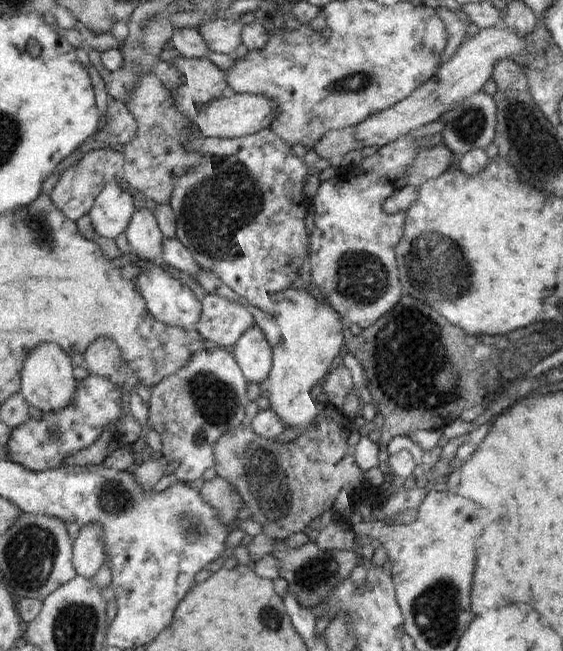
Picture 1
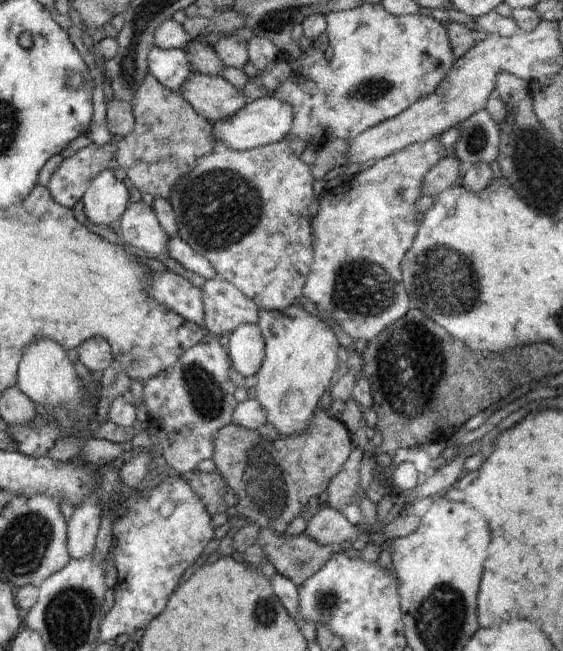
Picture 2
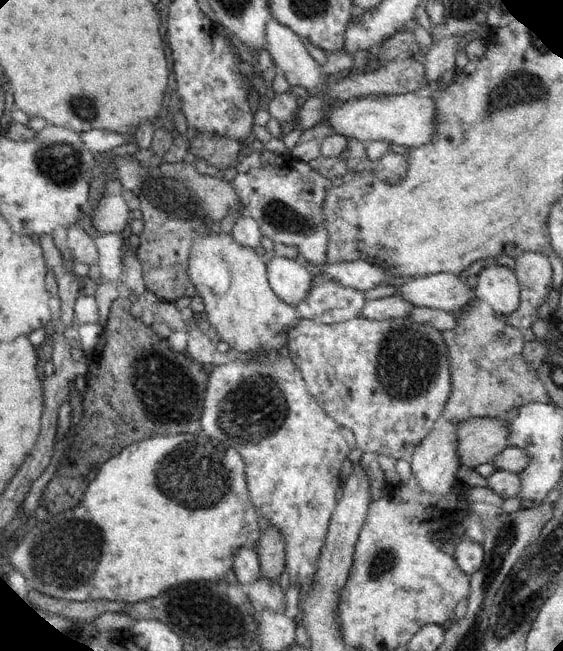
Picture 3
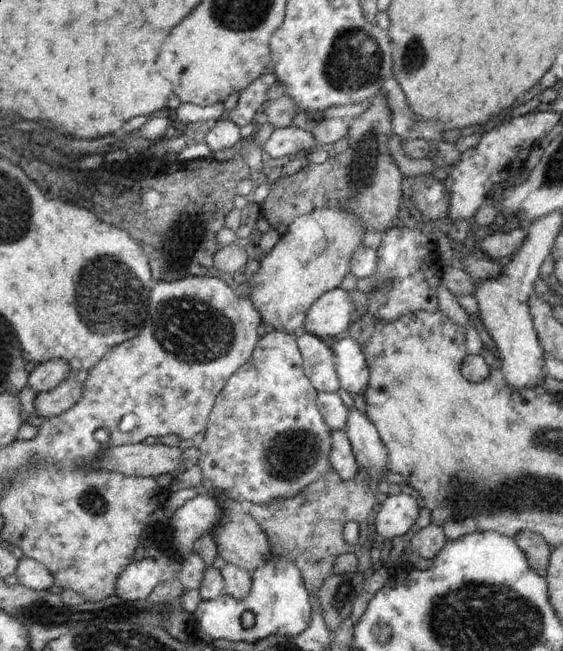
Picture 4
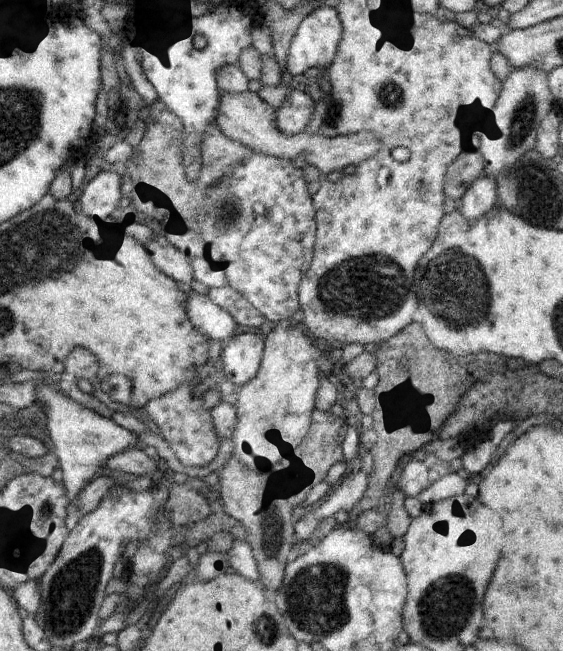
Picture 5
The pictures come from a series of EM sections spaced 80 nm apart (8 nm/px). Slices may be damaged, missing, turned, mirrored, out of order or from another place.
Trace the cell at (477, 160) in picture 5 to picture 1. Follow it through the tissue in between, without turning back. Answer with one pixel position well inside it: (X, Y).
(434, 161)

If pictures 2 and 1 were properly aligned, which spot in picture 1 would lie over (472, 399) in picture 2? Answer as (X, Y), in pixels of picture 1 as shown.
(468, 388)

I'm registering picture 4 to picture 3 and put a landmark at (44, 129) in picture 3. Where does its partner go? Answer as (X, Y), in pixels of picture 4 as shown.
(377, 32)

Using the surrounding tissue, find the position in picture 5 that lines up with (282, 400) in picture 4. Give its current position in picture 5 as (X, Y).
(252, 257)

